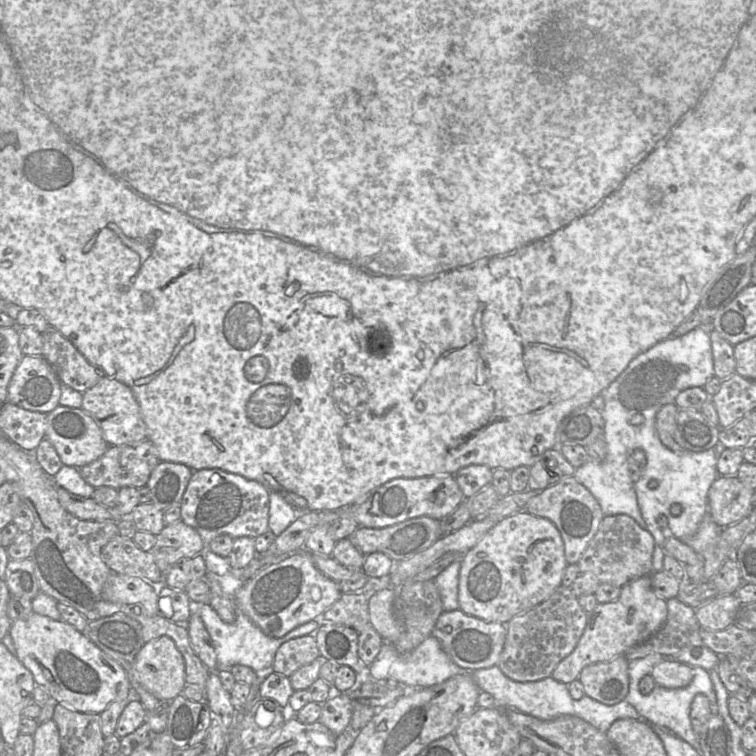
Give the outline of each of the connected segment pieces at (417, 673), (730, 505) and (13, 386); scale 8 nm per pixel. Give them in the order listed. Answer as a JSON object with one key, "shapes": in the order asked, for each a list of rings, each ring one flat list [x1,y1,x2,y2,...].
{"shapes":[[[433,636,427,637,408,653,400,653,392,643,384,642,374,662,368,669,368,674,376,680,394,679,399,682,399,685,408,688,430,687,464,672,465,670,446,654,440,641]],[[719,475,708,491,708,513,721,528,738,523,749,513,753,494,736,475]],[[23,355,8,384,7,400,47,414,60,405,61,385,43,356]]]}

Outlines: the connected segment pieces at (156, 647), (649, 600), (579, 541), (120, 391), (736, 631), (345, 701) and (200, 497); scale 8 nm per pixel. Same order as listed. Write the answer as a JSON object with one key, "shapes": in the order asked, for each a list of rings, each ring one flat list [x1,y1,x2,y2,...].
{"shapes":[[[168,636,145,643,136,656,134,668,135,679,162,702,173,700,187,685,184,658]],[[644,575,621,587,617,600,598,603,594,610,587,614,587,624,576,647,558,663,551,674,551,677,557,681,569,684,578,679,586,666,608,662,650,638,667,621,667,600,654,593,651,575]],[[573,475,535,493,528,501,525,511,546,518,556,526,564,542,567,564,578,563,605,516,594,496]],[[105,375,83,392,81,408,99,425,103,439,109,446,137,446,148,440,148,428,131,388,116,379]],[[736,624,720,631,700,629,703,644,721,657,745,649,754,643,754,632,743,629]],[[334,693,322,704,319,722,333,734,343,733,349,726,354,711,354,701,349,693]],[[201,469,193,471,180,501,181,520,194,528,209,544,215,537,228,534,239,537,256,538,268,531,269,490,260,482,221,469]]]}

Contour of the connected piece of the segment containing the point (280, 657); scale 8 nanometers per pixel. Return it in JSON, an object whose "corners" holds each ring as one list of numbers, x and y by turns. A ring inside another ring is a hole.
{"corners":[[305,635,283,643,277,650,272,671,290,677,295,671,320,657,314,635]]}

